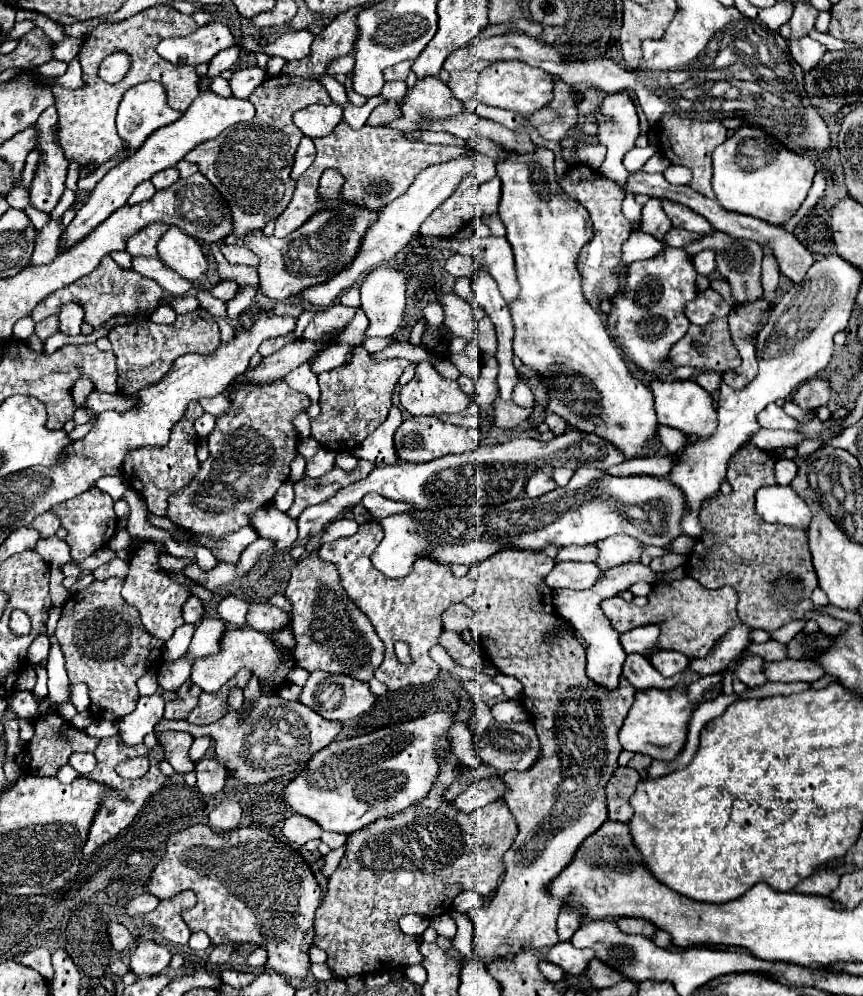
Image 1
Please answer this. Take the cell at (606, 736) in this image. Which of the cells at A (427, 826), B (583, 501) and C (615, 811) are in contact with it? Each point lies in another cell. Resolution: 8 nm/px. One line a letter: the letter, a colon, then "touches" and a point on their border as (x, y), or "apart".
A: touches (509, 847)
B: touches (503, 549)
C: touches (605, 791)

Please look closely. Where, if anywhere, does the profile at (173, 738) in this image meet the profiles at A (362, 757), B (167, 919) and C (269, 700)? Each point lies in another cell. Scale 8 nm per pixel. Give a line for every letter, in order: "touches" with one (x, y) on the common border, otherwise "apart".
A: apart
B: apart
C: touches (176, 731)

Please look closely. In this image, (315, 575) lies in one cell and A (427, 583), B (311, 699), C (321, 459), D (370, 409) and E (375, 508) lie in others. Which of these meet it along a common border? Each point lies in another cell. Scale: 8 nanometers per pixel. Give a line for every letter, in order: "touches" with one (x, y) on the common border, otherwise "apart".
A: touches (359, 608)
B: touches (340, 673)
C: apart
D: apart
E: apart

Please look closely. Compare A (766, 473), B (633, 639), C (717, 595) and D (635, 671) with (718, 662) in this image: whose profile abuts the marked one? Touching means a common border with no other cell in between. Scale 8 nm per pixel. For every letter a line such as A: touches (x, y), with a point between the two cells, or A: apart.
A: touches (747, 624)
B: apart
C: touches (715, 643)
D: touches (694, 672)

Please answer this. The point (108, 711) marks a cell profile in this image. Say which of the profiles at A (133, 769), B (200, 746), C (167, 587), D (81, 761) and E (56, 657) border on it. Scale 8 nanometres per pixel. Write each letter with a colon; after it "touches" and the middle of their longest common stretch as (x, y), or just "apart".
A: apart
B: apart
C: touches (139, 615)
D: apart
E: touches (63, 658)

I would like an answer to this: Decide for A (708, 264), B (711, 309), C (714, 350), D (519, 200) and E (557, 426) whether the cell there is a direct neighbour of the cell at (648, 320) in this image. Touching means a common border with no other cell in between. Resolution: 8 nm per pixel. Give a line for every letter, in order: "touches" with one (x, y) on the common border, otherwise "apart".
A: touches (694, 266)
B: touches (685, 306)
C: touches (673, 345)
D: touches (618, 347)
E: apart

